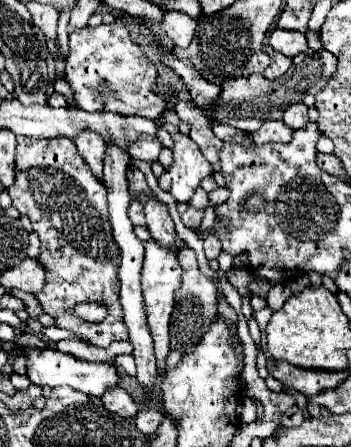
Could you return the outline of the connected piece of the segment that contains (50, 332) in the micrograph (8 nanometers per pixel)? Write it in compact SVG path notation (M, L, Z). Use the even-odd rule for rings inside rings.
M55 326L44 328L43 334L51 342L58 342L58 341L64 340L64 339L77 338L85 343L89 343L85 339L82 339L82 337L78 337L78 335L76 335L75 333L72 333L72 331L60 329L60 328L55 327Z

